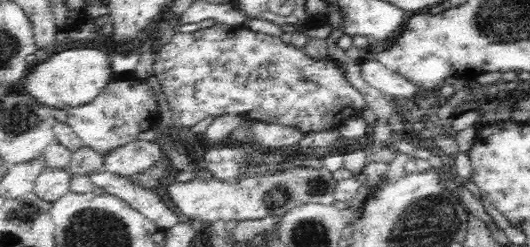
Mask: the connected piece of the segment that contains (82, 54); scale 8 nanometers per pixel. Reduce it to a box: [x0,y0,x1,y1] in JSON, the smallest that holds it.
[25,48,115,109]

